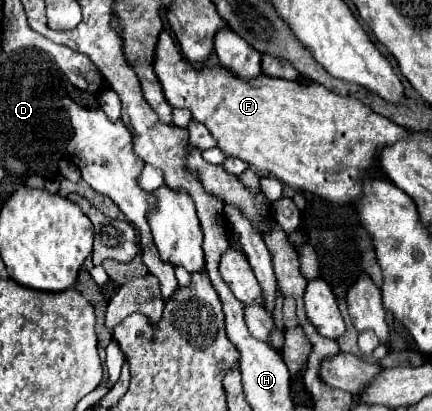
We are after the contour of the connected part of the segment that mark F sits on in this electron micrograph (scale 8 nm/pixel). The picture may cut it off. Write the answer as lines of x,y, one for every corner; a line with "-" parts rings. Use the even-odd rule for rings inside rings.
164,30
158,38
154,70
164,88
168,104
174,108
188,108
196,122
206,124
212,136
218,140
218,148
226,156
236,156
250,166
260,168
262,172
274,174
274,178
278,178
282,184
296,190
308,190
314,196
320,196
332,204
356,204
356,200
360,200
360,194
364,192
364,176
366,172
372,174
380,150
408,136
406,128
394,124
382,114
376,114
360,100
350,96
338,96
318,82
268,78
264,74
256,80
242,82
218,64
192,66
188,64
178,42
168,30

